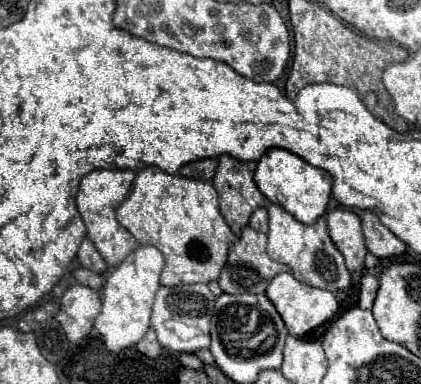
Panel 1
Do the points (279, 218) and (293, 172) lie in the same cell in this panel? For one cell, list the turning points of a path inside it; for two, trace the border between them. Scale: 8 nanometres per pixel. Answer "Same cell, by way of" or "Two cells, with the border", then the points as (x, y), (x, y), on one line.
Two cells, with the border (269, 203), (282, 206), (286, 212), (289, 212), (296, 220), (304, 224), (311, 224), (316, 222), (318, 218), (325, 217)

